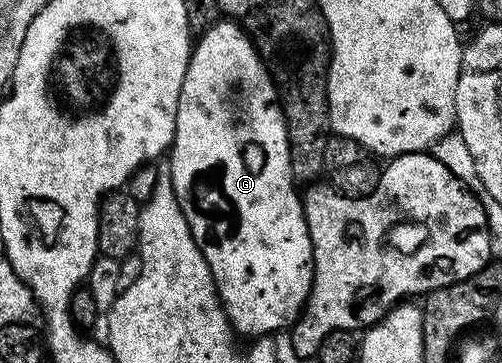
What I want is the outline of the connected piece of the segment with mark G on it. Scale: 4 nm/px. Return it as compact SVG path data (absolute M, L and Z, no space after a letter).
M221 19L205 33L200 34L192 46L187 75L183 79L183 87L179 91L179 103L175 115L175 135L167 154L167 160L171 171L171 183L175 187L179 207L187 219L187 227L191 227L191 235L195 239L195 243L199 247L199 251L203 251L203 259L207 259L207 267L211 267L213 282L217 288L217 294L221 296L221 305L229 316L229 324L233 326L234 334L240 335L242 338L245 336L249 337L248 339L256 339L273 335L278 331L288 330L293 322L301 316L301 310L305 308L305 301L309 298L311 291L313 248L305 222L303 197L293 180L289 146L289 126L285 123L285 110L281 106L269 66L265 64L265 60L258 53L252 37L236 21Z

